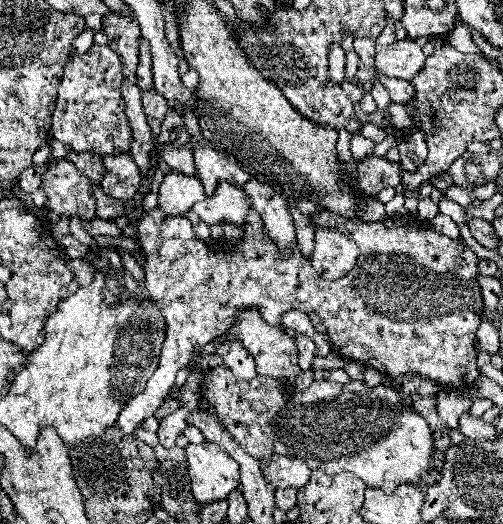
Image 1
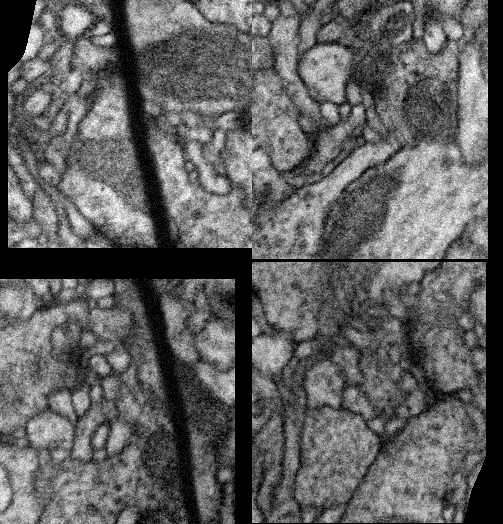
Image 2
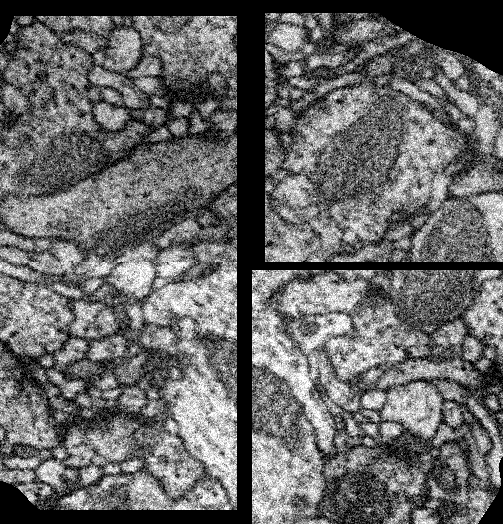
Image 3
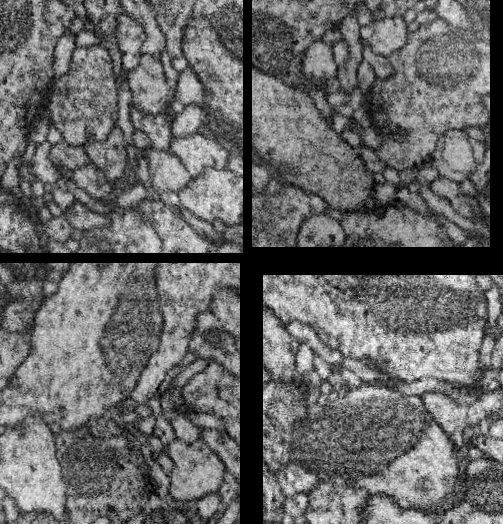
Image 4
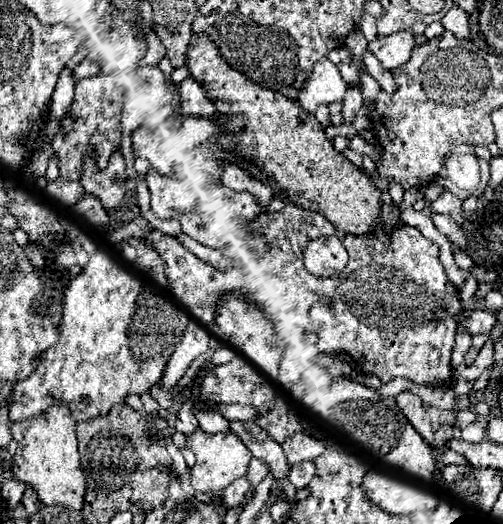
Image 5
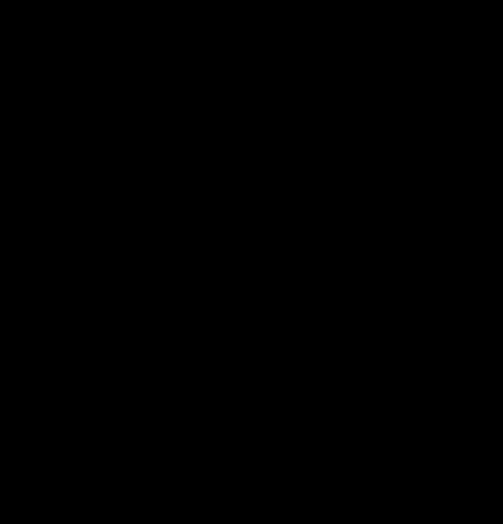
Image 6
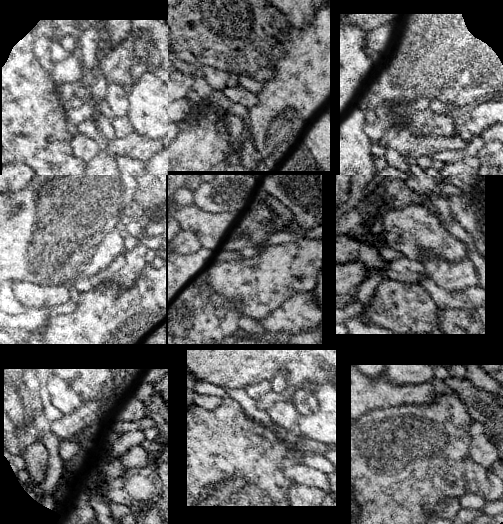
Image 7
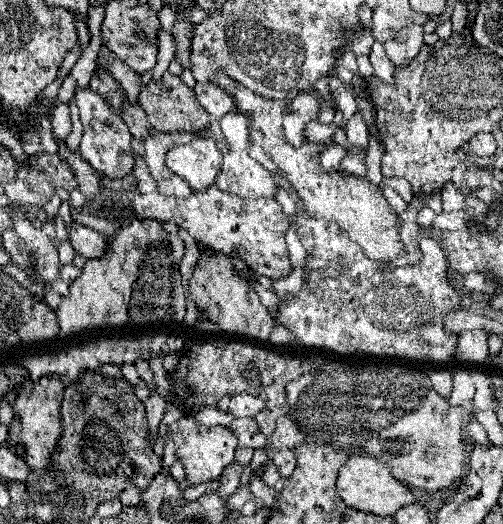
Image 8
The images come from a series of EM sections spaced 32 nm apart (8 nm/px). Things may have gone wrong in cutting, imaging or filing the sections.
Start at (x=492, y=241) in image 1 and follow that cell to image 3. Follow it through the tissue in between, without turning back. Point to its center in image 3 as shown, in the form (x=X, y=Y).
(x=340, y=54)

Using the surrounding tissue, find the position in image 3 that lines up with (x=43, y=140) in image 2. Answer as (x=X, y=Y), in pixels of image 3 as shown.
(x=415, y=68)

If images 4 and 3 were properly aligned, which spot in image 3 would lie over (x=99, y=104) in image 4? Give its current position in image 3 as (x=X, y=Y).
(x=37, y=304)

